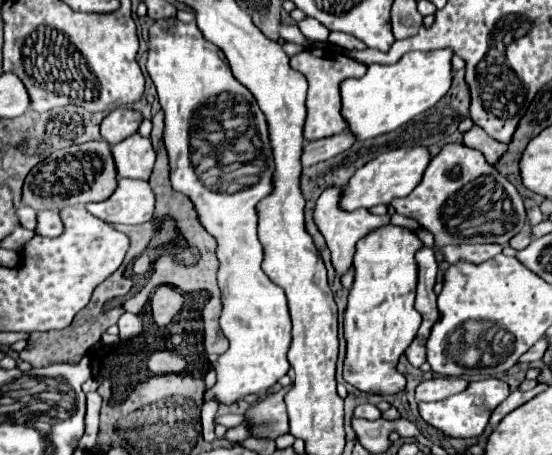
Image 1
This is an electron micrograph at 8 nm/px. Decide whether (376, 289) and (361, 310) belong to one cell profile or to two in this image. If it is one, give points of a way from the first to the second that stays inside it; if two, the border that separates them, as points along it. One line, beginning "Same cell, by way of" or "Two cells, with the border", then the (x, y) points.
Same cell, by way of (369, 300)

